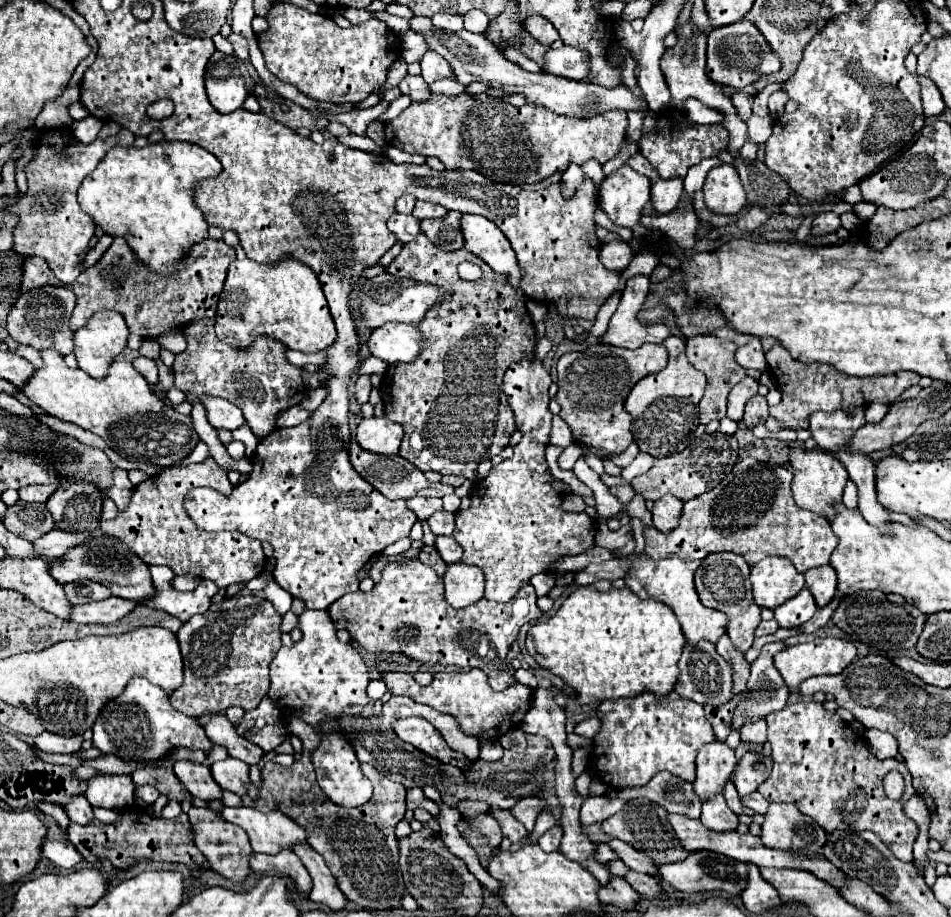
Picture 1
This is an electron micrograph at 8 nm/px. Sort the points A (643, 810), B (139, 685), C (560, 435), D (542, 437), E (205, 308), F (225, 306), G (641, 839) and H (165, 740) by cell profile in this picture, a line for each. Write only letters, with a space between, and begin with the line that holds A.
A G
B H
C
D
E
F

